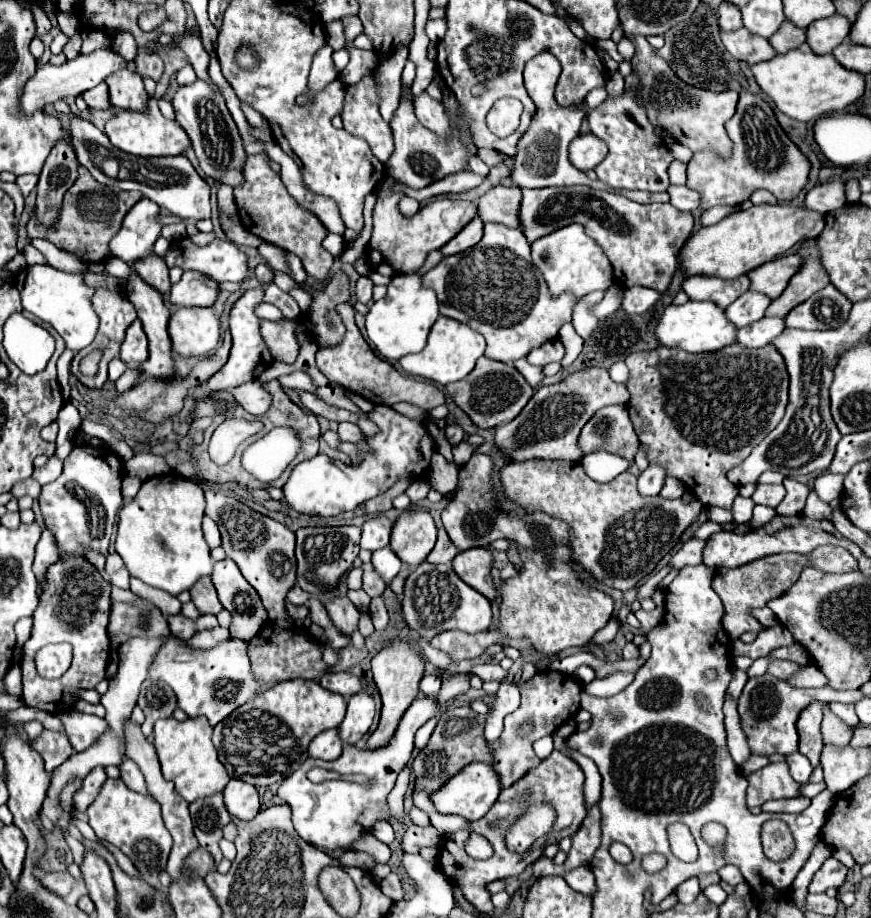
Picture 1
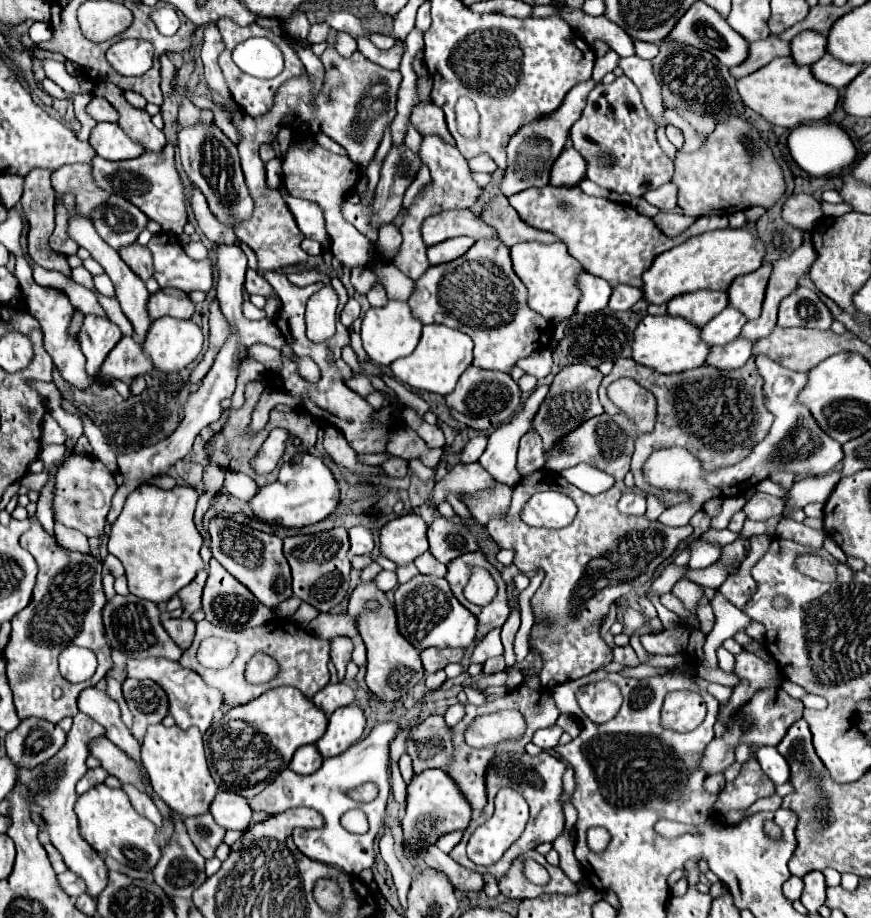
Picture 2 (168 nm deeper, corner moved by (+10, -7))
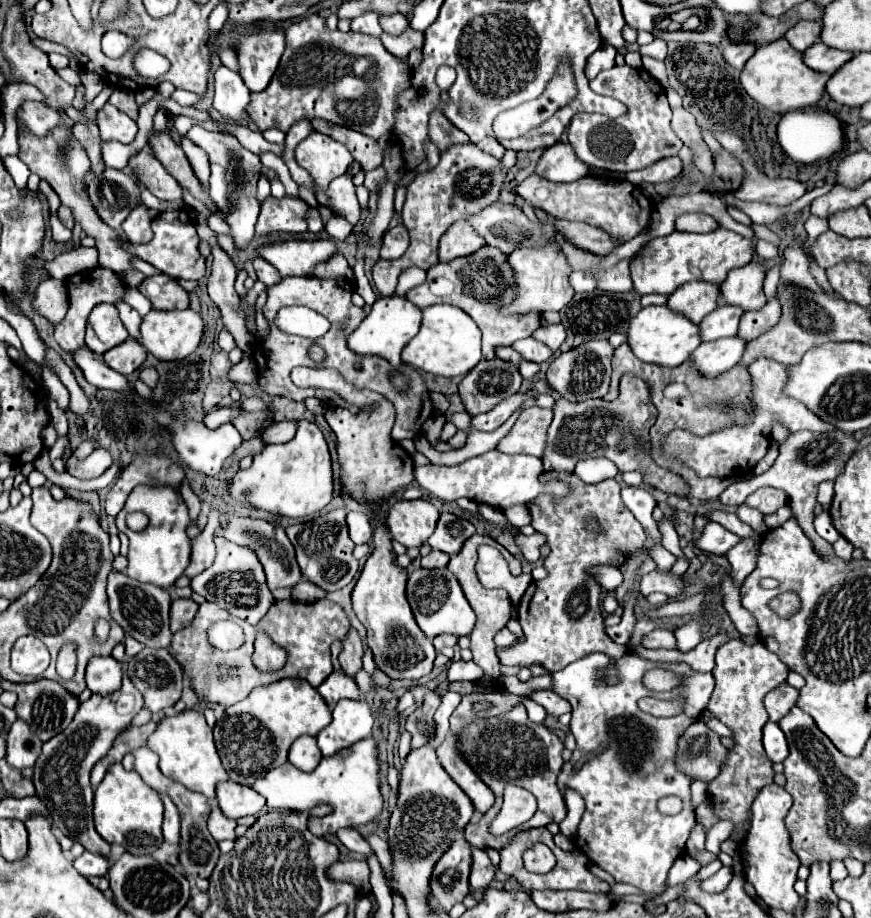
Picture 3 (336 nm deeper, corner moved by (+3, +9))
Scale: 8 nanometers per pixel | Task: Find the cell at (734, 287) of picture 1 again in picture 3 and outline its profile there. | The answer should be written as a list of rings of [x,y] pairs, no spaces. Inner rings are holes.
[[[693,280],[683,286],[679,286],[671,296],[667,306],[687,316],[691,322],[699,324],[709,312],[713,312],[719,304],[721,288],[719,284],[705,282],[705,280]]]

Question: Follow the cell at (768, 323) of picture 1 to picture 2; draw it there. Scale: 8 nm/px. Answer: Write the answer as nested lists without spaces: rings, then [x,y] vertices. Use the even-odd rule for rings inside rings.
[[[746,338],[732,340],[726,346],[712,346],[706,364],[722,370],[738,370],[752,356],[752,342]]]

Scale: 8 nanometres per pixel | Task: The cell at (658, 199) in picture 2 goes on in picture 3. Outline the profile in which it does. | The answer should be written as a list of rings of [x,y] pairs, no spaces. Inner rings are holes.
[[[677,156],[669,158],[669,160],[659,160],[657,164],[643,168],[641,172],[629,172],[625,178],[639,186],[641,182],[649,182],[649,184],[659,184],[659,182],[673,182],[675,178],[681,176],[681,160]]]

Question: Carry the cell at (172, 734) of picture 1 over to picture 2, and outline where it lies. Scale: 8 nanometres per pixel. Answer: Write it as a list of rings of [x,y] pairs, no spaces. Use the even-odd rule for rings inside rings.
[[[164,724],[150,726],[142,742],[142,764],[150,776],[154,792],[180,816],[202,816],[208,812],[218,786],[210,776],[202,734],[198,728],[180,730],[178,726],[166,728]]]

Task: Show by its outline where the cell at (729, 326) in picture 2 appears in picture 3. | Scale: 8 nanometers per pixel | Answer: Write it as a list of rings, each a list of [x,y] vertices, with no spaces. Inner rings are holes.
[[[723,304],[723,306],[715,308],[713,312],[709,312],[703,318],[703,322],[699,324],[703,342],[717,340],[723,336],[735,336],[739,330],[741,316],[743,316],[743,310],[739,306],[731,306],[731,304]]]

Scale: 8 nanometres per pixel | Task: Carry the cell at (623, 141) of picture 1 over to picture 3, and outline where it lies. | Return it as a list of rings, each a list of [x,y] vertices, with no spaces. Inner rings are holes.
[[[627,64],[613,66],[599,72],[599,76],[591,80],[591,90],[623,102],[627,106],[627,114],[619,118],[587,112],[573,116],[569,124],[569,144],[587,166],[603,168],[609,172],[631,172],[643,170],[663,158],[677,156],[683,142],[671,130],[671,108],[665,90],[655,78],[651,78],[647,70],[635,70]]]

